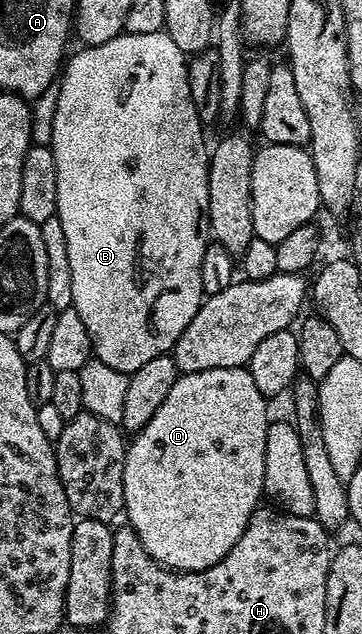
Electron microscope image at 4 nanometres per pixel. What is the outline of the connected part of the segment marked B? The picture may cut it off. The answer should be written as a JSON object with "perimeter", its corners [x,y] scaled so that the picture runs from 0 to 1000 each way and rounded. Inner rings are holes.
{"perimeter":[[[456,49],[431,54],[365,54],[348,50],[340,55],[309,60],[298,66],[276,66],[246,73],[218,74],[218,82],[204,90],[180,96],[177,106],[166,115],[166,125],[155,132],[155,147],[160,153],[149,158],[149,191],[138,196],[138,221],[133,219],[133,232],[144,237],[144,243],[155,249],[155,331],[166,344],[166,356],[177,356],[177,375],[188,382],[188,420],[199,420],[199,470],[204,472],[204,487],[210,495],[221,495],[221,503],[232,506],[232,516],[243,519],[243,533],[257,560],[276,569],[287,571],[287,577],[309,577],[309,584],[331,584],[351,590],[387,584],[387,577],[398,577],[398,571],[412,571],[417,565],[453,562],[478,557],[481,541],[497,533],[497,527],[508,527],[508,521],[519,521],[519,508],[530,508],[530,502],[541,502],[541,495],[552,489],[564,462],[558,459],[558,446],[552,445],[552,413],[564,413],[564,394],[572,385],[583,383],[580,345],[575,344],[575,268],[580,267],[580,240],[575,227],[569,233],[569,221],[558,216],[564,197],[552,192],[552,186],[541,180],[541,167],[530,161],[530,148],[519,136],[519,88],[497,79],[497,73],[486,73],[486,66],[475,66],[475,60],[459,55]]]}

